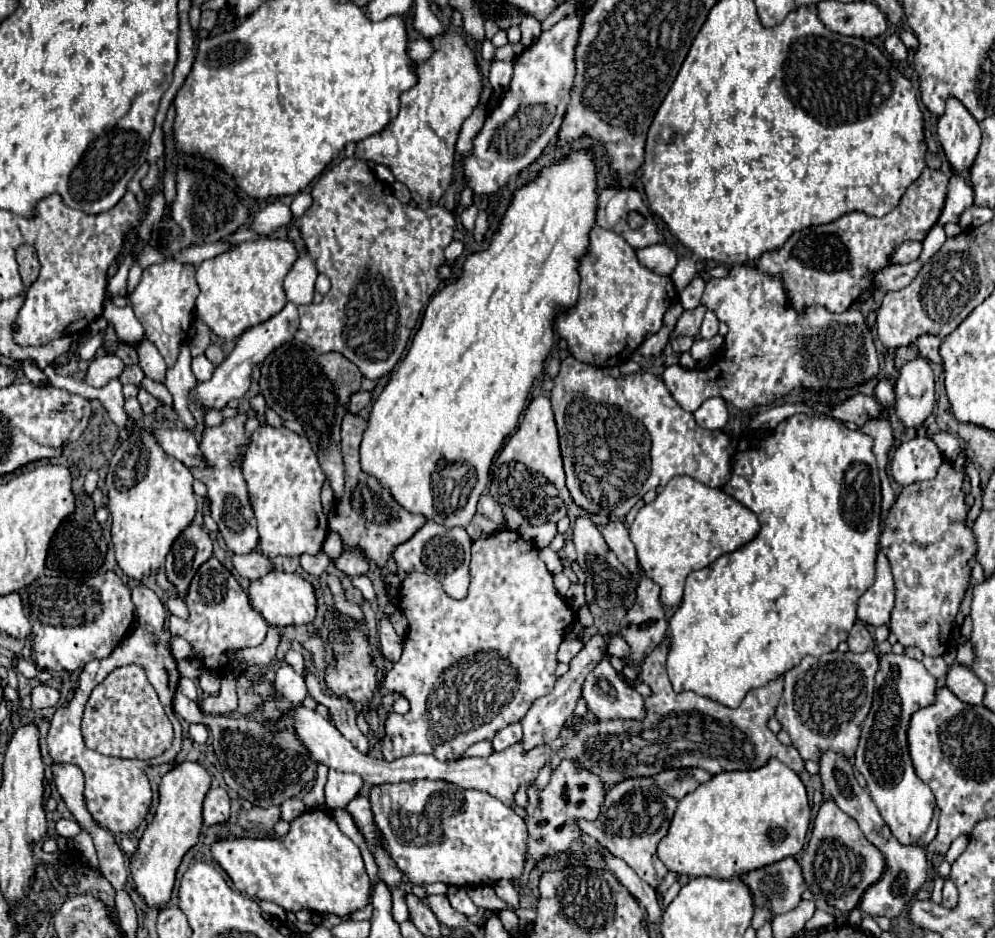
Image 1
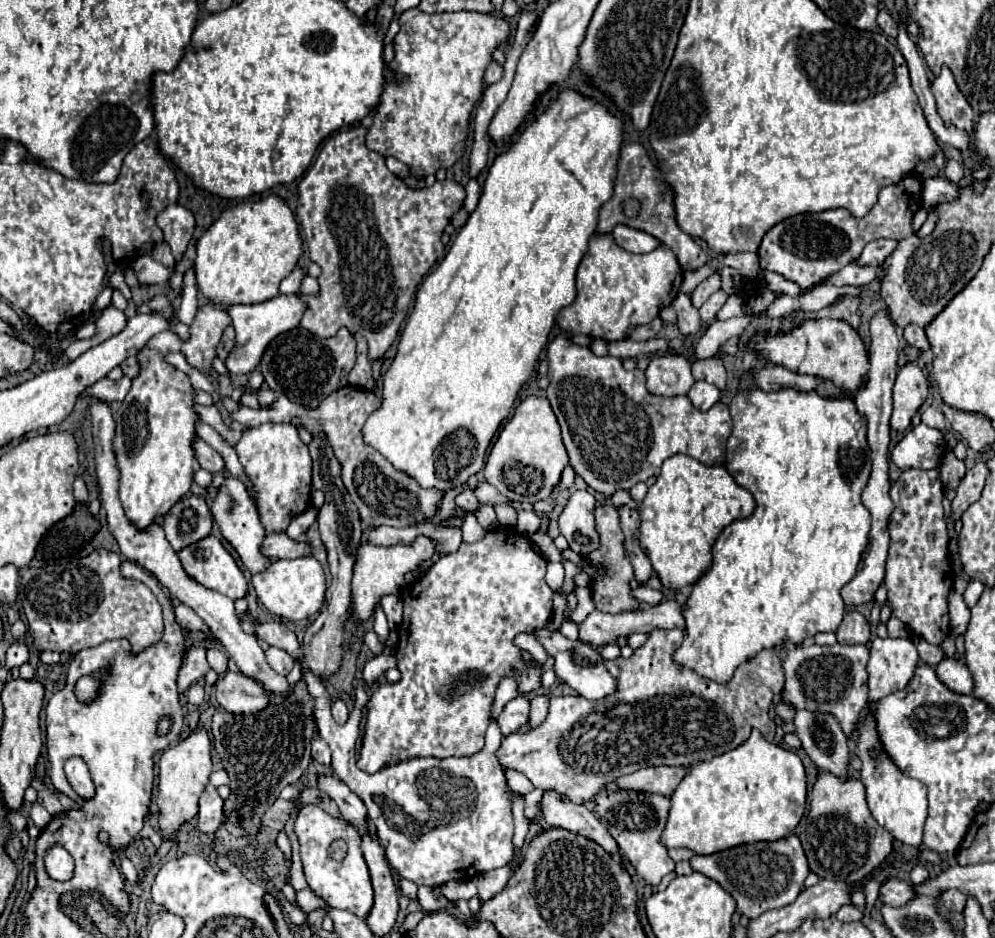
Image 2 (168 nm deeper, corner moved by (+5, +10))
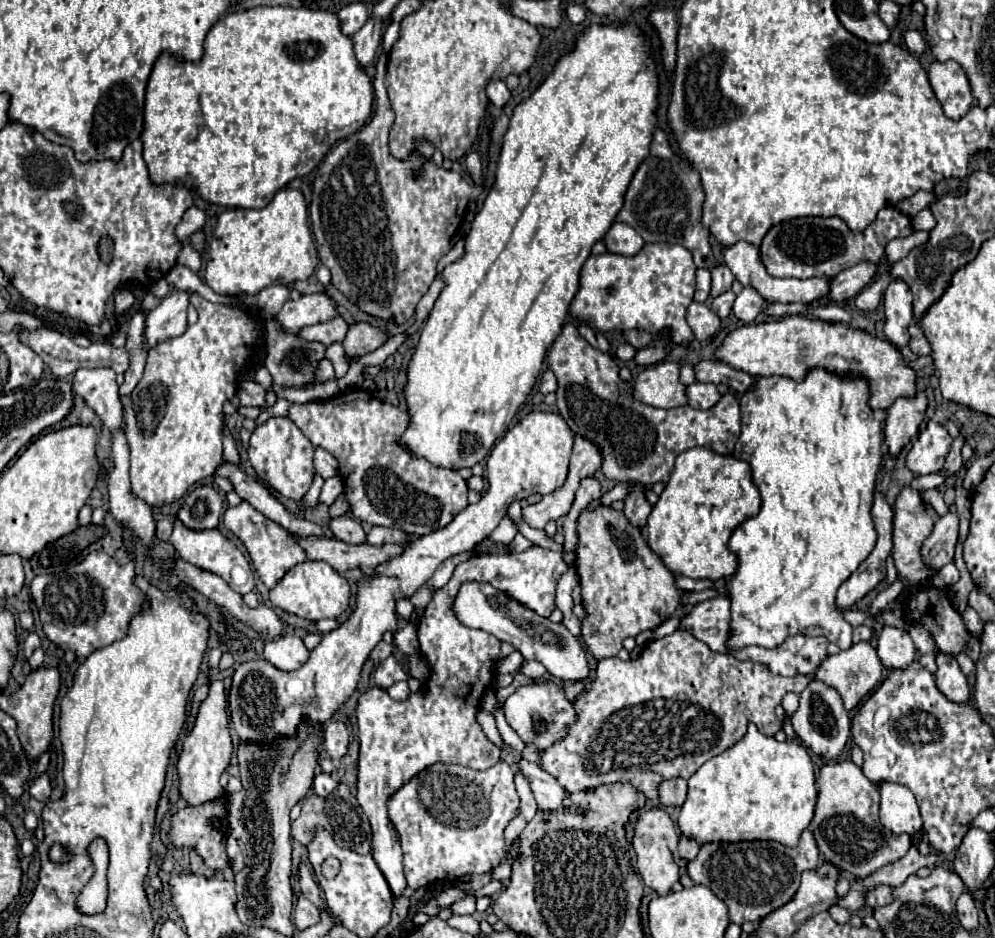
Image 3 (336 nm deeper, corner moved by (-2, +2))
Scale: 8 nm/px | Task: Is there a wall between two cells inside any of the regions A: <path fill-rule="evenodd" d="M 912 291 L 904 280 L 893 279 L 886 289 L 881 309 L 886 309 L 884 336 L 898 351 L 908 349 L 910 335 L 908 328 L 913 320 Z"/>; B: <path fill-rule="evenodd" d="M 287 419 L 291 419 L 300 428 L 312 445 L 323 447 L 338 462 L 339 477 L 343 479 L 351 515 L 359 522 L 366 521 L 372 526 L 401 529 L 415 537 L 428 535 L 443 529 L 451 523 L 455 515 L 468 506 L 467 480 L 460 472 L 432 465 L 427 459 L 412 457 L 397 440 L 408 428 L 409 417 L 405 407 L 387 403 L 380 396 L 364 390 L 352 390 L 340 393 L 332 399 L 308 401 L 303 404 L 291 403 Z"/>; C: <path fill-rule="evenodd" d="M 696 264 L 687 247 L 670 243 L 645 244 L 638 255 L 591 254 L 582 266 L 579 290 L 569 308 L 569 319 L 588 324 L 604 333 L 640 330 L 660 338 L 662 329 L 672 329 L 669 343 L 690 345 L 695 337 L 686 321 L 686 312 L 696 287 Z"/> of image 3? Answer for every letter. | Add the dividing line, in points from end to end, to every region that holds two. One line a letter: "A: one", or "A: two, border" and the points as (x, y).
A: one
B: one
C: one

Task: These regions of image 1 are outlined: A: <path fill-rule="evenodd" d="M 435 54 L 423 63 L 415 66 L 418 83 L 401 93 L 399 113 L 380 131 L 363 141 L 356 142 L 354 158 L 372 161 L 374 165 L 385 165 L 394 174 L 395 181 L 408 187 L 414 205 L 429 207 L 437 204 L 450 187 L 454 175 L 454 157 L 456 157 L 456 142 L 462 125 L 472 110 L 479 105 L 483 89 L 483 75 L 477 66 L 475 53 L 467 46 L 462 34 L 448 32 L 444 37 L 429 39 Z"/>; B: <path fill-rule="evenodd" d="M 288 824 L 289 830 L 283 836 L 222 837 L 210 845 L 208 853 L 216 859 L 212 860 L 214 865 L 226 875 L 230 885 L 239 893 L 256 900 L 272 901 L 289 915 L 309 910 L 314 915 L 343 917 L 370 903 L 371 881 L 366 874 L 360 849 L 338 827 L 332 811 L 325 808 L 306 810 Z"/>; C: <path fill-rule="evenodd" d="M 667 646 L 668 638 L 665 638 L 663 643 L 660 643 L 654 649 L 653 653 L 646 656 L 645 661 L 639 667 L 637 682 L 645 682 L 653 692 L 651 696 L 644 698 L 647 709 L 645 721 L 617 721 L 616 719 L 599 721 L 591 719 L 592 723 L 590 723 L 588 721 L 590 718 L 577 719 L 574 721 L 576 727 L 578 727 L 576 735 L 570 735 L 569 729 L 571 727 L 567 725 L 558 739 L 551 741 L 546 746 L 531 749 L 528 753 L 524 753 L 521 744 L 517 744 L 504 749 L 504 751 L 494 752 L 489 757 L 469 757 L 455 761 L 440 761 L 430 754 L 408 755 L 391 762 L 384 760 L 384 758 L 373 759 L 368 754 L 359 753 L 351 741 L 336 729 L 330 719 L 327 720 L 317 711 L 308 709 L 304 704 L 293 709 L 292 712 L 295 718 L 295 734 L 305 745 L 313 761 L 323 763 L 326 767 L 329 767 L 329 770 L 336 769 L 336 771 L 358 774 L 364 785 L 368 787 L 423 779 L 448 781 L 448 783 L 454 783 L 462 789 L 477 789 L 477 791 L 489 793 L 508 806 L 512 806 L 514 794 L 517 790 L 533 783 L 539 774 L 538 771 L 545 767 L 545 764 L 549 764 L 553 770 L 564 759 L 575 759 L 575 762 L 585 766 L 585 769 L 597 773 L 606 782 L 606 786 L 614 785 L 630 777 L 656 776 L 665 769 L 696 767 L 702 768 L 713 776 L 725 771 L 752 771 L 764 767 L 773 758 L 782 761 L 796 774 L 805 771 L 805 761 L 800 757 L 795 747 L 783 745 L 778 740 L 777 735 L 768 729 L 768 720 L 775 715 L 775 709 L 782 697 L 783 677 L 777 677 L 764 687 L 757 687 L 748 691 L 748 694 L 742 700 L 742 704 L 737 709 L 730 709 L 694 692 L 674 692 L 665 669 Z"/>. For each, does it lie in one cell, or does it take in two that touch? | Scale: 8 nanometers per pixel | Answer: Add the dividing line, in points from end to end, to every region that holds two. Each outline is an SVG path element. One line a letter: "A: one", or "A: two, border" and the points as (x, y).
A: one
B: one
C: one

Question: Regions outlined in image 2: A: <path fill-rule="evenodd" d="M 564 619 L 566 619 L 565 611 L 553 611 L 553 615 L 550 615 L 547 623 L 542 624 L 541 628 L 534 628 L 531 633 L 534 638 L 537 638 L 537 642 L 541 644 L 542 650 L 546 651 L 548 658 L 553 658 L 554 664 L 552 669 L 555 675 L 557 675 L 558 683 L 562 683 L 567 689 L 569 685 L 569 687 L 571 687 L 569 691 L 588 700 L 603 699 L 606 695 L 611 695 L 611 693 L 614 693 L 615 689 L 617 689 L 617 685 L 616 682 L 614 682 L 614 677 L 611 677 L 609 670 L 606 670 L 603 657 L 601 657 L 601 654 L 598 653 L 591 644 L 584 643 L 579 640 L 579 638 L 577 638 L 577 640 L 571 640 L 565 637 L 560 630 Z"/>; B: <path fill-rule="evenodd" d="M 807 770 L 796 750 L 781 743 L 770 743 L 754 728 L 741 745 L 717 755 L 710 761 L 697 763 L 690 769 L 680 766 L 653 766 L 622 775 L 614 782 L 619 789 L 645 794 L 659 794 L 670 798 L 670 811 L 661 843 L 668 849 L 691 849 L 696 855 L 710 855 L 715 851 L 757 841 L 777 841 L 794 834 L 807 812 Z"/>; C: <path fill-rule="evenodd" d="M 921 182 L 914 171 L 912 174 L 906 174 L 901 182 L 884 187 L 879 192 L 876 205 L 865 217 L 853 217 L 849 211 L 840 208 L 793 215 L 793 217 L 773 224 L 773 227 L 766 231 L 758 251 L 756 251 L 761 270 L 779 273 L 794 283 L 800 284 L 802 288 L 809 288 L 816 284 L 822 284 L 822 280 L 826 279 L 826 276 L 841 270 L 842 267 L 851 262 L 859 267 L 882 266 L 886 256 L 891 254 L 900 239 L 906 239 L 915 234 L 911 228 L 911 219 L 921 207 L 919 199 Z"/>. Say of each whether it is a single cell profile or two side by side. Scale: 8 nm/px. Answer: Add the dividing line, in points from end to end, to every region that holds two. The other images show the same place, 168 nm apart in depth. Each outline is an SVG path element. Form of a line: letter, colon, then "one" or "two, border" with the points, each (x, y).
A: one
B: two, border (688, 769), (678, 783), (670, 797)
C: two, border (898, 241), (893, 238), (875, 238), (862, 249), (852, 262)

